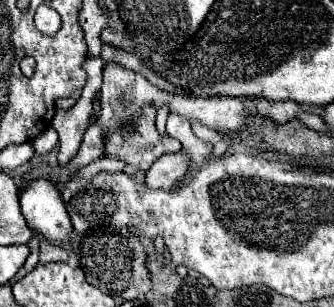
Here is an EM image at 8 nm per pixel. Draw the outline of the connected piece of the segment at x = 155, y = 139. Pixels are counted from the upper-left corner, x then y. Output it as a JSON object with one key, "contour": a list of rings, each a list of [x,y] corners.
{"contour":[[[145,109],[145,113],[129,125],[129,131],[121,129],[121,133],[109,133],[105,157],[117,157],[135,169],[149,169],[161,155],[177,153],[181,143],[157,131],[155,111],[157,109]]]}

